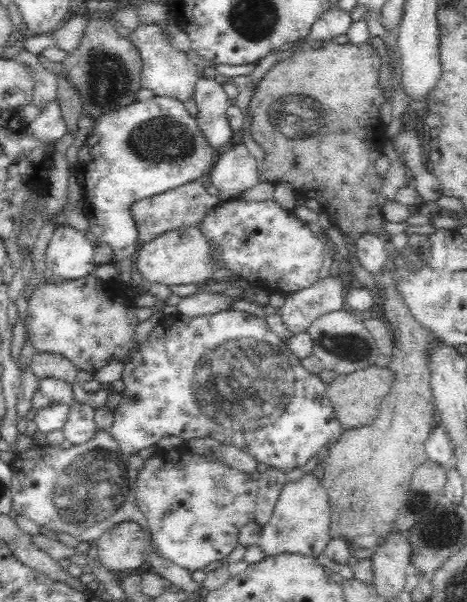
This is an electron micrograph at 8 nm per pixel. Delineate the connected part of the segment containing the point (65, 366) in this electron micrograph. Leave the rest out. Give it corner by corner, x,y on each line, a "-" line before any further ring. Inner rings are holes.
36,351
32,357
31,372
38,379
56,377
72,384
79,371
66,356
48,351

